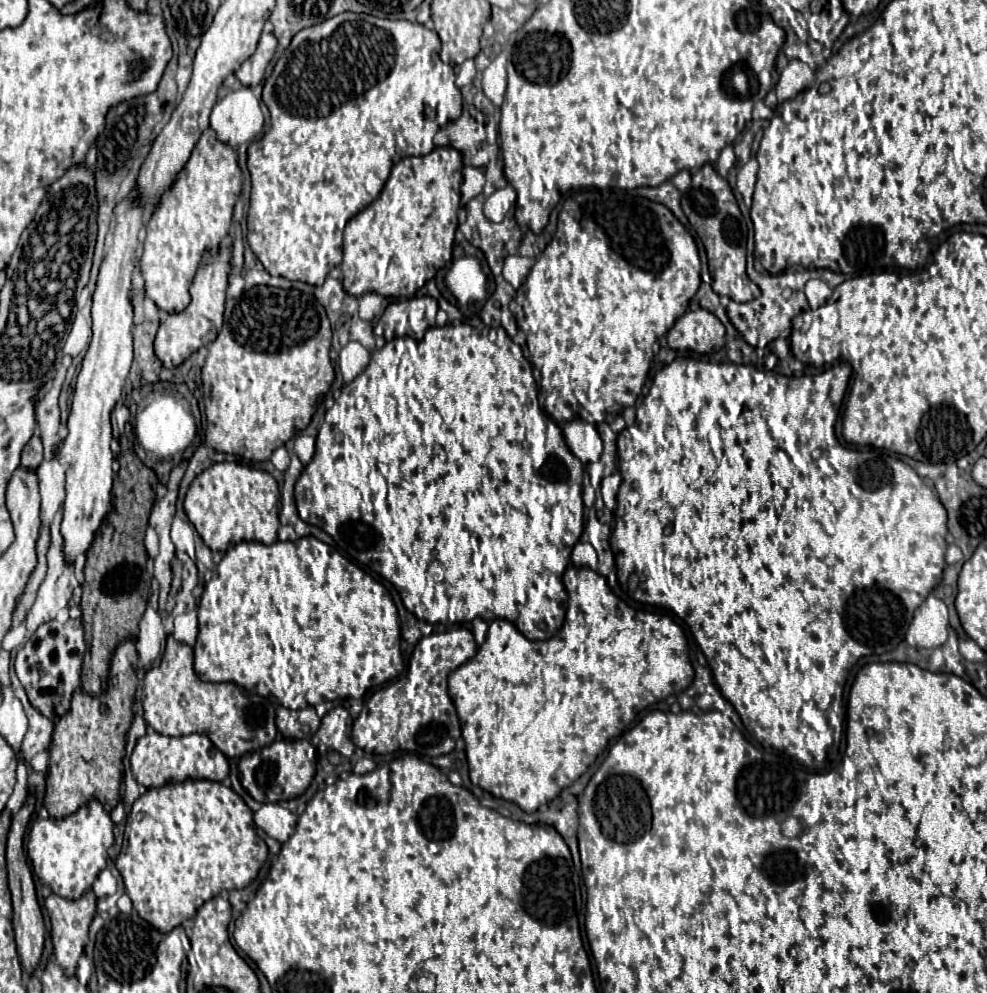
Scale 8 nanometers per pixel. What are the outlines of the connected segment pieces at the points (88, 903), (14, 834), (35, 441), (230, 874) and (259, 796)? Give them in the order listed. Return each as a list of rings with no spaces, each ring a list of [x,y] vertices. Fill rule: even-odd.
[[[91,889],[77,901],[69,901],[59,895],[49,895],[45,899],[45,909],[51,919],[51,939],[53,939],[53,947],[55,947],[55,961],[61,965],[61,969],[65,971],[67,977],[75,975],[77,961],[83,955],[85,943],[89,941],[89,925],[95,915],[95,901],[97,901],[97,897]]]
[[[29,797],[27,803],[13,815],[11,829],[9,829],[9,839],[7,839],[9,891],[13,895],[13,929],[15,929],[15,941],[17,941],[19,961],[21,961],[21,967],[23,967],[23,971],[27,975],[31,975],[37,969],[39,959],[41,959],[41,953],[43,953],[43,941],[45,941],[45,923],[43,923],[41,907],[39,907],[37,895],[35,895],[33,875],[31,875],[31,869],[29,869],[27,859],[25,859],[25,851],[23,851],[23,837],[25,837],[27,825],[29,825],[31,815],[33,815],[33,805],[35,805],[35,799]]]
[[[35,433],[33,439],[29,439],[29,443],[21,451],[21,467],[37,469],[41,461],[43,461],[43,445],[41,445],[41,437]]]
[[[203,779],[175,785],[169,783],[148,789],[141,795],[133,803],[127,817],[125,845],[115,865],[125,881],[125,891],[141,919],[157,927],[161,933],[169,933],[185,919],[193,919],[197,909],[211,897],[219,895],[221,889],[245,889],[257,877],[266,859],[267,845],[255,833],[253,811],[231,787]]]
[[[281,739],[255,753],[243,755],[239,761],[239,779],[241,785],[247,789],[247,793],[259,803],[287,801],[305,793],[305,789],[313,781],[315,763],[317,763],[317,753],[309,741]]]

